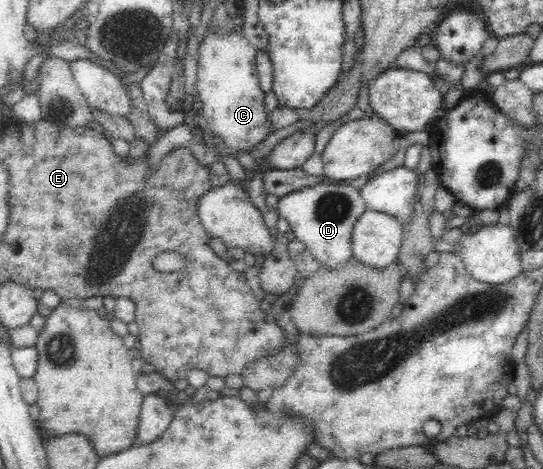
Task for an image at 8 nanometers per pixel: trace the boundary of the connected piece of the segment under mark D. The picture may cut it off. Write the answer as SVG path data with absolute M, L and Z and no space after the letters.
M348 182L320 183L306 186L281 196L277 204L278 218L284 218L294 232L295 238L303 242L314 258L328 268L336 268L352 258L350 232L354 222L366 210L366 203L359 190Z

